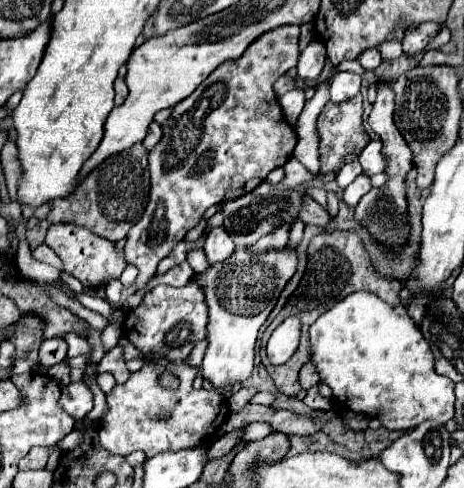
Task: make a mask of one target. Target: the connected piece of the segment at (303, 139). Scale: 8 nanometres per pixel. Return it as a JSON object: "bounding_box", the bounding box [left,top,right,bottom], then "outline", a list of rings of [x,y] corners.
{"bounding_box":[293,82,329,176],"outline":[[[329,82],[321,84],[315,90],[315,96],[305,102],[305,108],[297,120],[297,146],[293,158],[299,160],[313,176],[319,174],[319,140],[315,120],[321,108],[329,102]]]}

